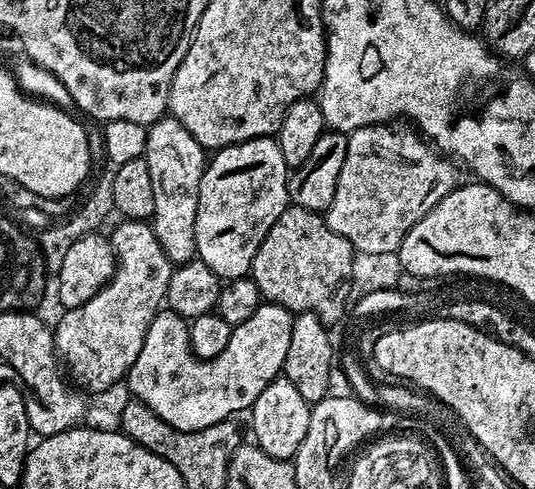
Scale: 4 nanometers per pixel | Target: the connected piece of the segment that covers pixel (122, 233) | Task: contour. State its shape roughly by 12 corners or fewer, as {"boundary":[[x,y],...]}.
{"boundary":[[153,227],[108,236],[113,276],[52,328],[90,394],[130,371],[172,271]]}

